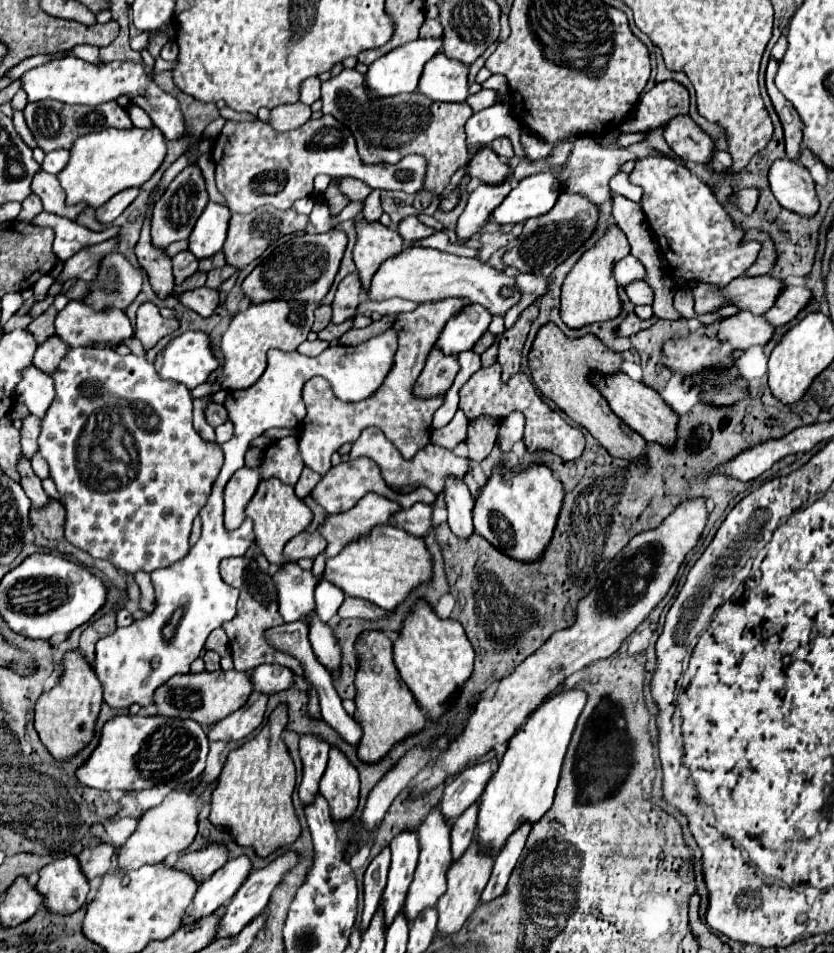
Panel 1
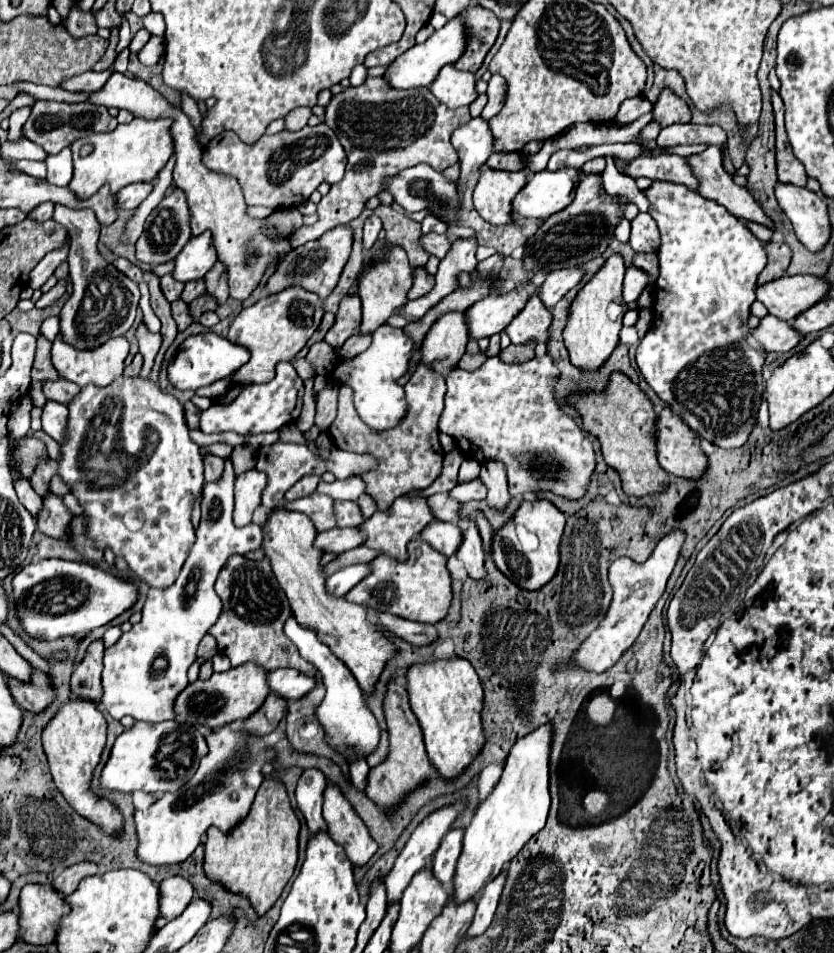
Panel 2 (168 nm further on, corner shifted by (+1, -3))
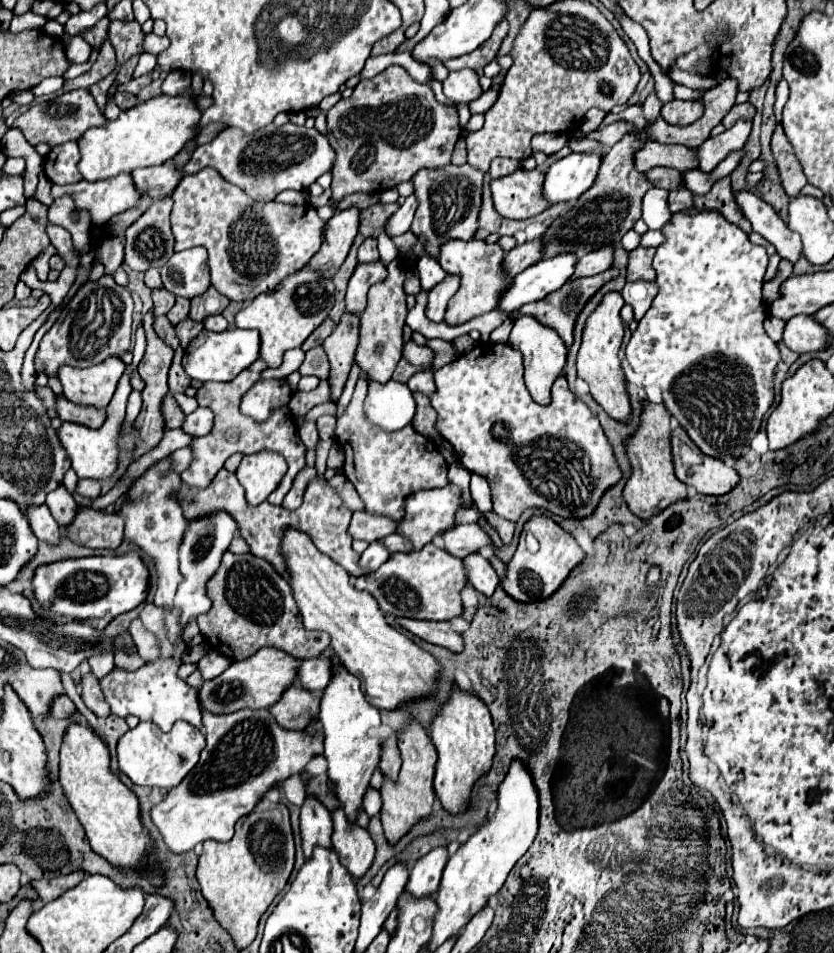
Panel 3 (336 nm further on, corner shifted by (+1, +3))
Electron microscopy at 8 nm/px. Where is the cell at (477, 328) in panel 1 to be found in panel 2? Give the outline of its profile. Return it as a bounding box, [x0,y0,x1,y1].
[466,285,536,339]

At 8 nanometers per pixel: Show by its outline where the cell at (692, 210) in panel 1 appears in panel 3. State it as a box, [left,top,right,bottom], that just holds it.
[626,209,780,461]

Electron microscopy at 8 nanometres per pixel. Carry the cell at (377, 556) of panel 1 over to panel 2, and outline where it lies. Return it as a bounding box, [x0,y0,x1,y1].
[344,539,452,623]

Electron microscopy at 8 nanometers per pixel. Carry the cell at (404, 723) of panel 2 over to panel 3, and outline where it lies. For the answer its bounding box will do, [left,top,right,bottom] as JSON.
[380,721,436,843]

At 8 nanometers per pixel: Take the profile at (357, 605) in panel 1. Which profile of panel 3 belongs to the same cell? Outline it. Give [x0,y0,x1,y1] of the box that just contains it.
[398,619,464,653]

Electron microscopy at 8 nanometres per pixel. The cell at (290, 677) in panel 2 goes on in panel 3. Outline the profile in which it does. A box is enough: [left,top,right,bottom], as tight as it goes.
[298,657,330,693]

